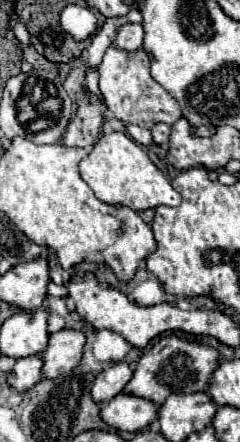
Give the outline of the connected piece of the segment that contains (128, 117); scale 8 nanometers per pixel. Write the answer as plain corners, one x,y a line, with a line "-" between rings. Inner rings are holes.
110,45
98,67
98,73
100,73
100,91
108,105
110,117
120,119
124,125
134,123
144,129
150,129
152,125
156,125
160,121
172,125
182,117
178,101
162,85
158,85
152,79
150,55
144,49
122,51
122,49

